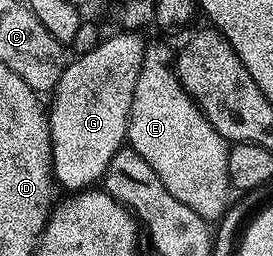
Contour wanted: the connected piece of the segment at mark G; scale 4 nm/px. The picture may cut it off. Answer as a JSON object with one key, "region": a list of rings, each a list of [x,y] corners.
{"region":[[[119,30],[119,33],[107,38],[104,37],[99,44],[88,54],[81,55],[72,59],[64,67],[61,78],[58,80],[57,87],[54,88],[51,98],[53,98],[52,104],[49,104],[48,120],[50,122],[50,140],[51,140],[51,167],[54,181],[59,183],[70,192],[80,192],[90,189],[93,185],[96,185],[103,177],[105,170],[109,166],[109,162],[113,160],[116,154],[120,151],[126,143],[128,118],[132,110],[133,92],[136,90],[137,78],[140,77],[140,71],[143,68],[143,64],[147,59],[147,53],[145,53],[145,40],[142,37],[143,34],[135,30]]]}

